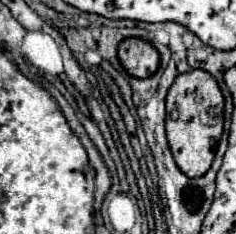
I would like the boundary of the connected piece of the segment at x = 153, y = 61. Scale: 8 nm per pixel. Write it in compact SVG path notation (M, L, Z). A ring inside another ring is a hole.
M125 39L119 45L119 61L133 77L151 77L159 67L157 49L145 39Z

